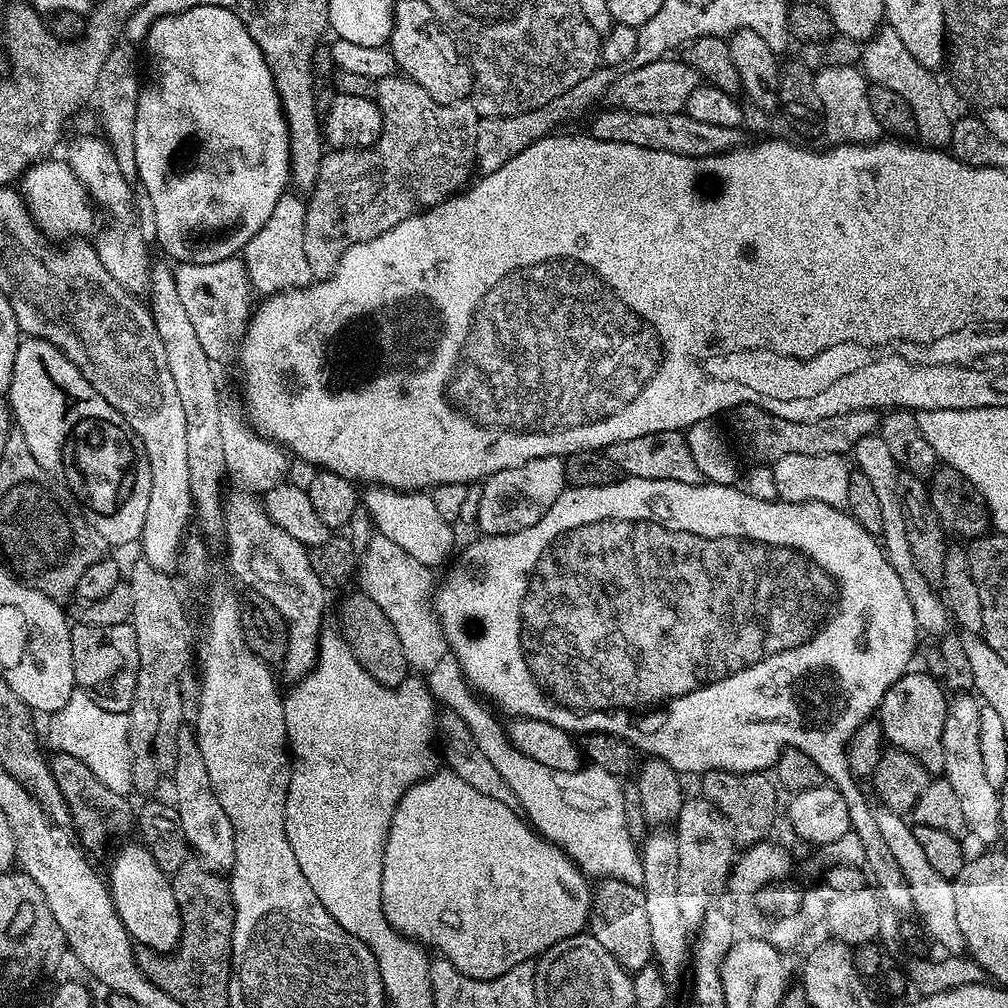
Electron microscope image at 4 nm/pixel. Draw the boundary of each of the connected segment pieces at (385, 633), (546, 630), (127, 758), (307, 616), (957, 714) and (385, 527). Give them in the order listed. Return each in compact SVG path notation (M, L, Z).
M359 590L353 592L340 608L340 633L349 644L356 660L362 664L362 668L378 683L395 688L410 674L410 667L404 658L394 626L388 621L384 611L366 594Z
M634 476L621 478L617 484L611 484L610 486L594 486L593 488L565 487L564 493L557 498L554 506L550 506L550 510L546 510L546 514L542 514L542 518L538 518L538 522L534 526L526 526L526 530L518 530L514 534L502 534L501 536L481 535L479 539L474 541L473 544L466 545L461 550L460 557L458 557L458 552L455 559L451 561L451 564L453 563L452 569L445 574L444 581L442 579L439 581L438 587L435 589L434 609L437 617L439 617L441 628L445 632L445 638L448 640L449 649L457 656L457 660L464 670L465 679L481 697L486 698L488 696L489 701L487 700L487 703L489 705L497 704L505 712L505 717L524 716L526 718L538 718L542 722L550 722L554 726L573 734L605 732L606 734L621 736L623 740L629 740L641 753L657 760L665 760L673 770L681 774L687 774L687 772L703 774L708 771L767 773L769 770L775 769L776 760L785 748L802 750L802 754L810 754L810 758L814 758L814 762L818 762L818 770L822 770L825 781L831 787L838 789L842 794L842 798L846 798L846 810L850 810L850 822L852 823L850 830L854 834L858 834L858 839L862 842L863 867L866 869L867 875L870 877L871 883L874 885L881 901L887 907L889 904L896 912L904 912L900 914L912 912L910 886L906 886L906 874L902 874L898 861L895 860L894 854L890 854L890 849L886 847L886 841L882 838L882 833L878 831L874 808L868 805L868 800L864 797L863 790L856 785L859 783L857 777L853 776L850 770L850 762L848 761L848 743L854 734L854 730L858 730L858 726L862 726L862 722L871 720L877 715L886 690L890 690L890 686L894 686L894 682L898 682L898 678L909 671L911 664L908 663L911 662L912 655L916 652L918 629L914 618L914 609L910 607L910 598L906 598L906 589L902 587L902 578L898 578L898 574L894 571L894 566L890 566L881 541L877 537L870 535L866 530L862 530L862 526L858 526L856 519L853 516L849 516L845 509L826 506L822 502L791 504L779 498L772 501L760 501L758 498L752 497L743 487L731 484L710 484L707 482L687 484L686 482L670 482L669 480L647 480L646 478Z
M77 690L70 694L70 702L62 706L62 710L51 713L48 724L48 740L56 752L74 754L102 782L102 786L110 786L110 790L125 794L133 791L132 761L134 746L128 737L128 713L107 712L98 706L98 702L87 692Z
M229 491L223 497L224 531L222 541L228 547L228 568L255 595L266 598L278 614L282 614L284 625L288 631L288 645L282 661L284 676L288 682L303 680L316 666L316 655L320 653L320 633L324 623L324 595L326 589L318 582L318 574L314 574L314 566L310 566L309 549L298 538L286 534L282 526L278 526L264 513L261 501L250 491Z
M956 694L948 701L946 726L942 726L942 758L944 759L943 779L954 786L958 803L962 806L962 816L970 833L973 832L984 846L992 846L1002 836L1000 831L1000 794L986 778L982 762L982 746L978 746L978 733L982 718L981 701L972 694Z
M368 486L363 489L362 504L363 507L364 504L368 507L368 516L374 526L372 528L377 533L386 535L395 545L402 546L403 550L426 567L439 569L439 564L453 555L453 525L446 518L442 518L442 514L438 514L427 491L399 492L396 488Z

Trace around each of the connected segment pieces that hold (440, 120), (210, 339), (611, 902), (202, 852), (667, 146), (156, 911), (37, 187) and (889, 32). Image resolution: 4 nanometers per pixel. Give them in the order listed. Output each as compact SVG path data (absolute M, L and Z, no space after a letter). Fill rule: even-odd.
M393 74L375 81L374 99L384 119L378 142L363 150L332 150L320 163L320 173L305 203L305 256L313 277L327 278L350 246L376 238L398 226L415 212L433 208L448 197L456 195L469 183L468 175L476 163L475 134L480 115L468 100L457 104L439 104L418 86L418 82L403 74Z
M241 257L214 263L177 263L173 272L182 306L197 333L202 350L213 365L233 365L237 361L239 344L248 328L252 310L248 306L248 294L251 294L252 287Z
M604 878L600 885L592 888L592 914L587 927L610 954L630 974L641 972L653 963L652 939L650 938L650 921L646 914L644 889L639 884L622 882L618 878Z
M191 727L181 728L178 734L178 762L174 762L170 780L176 787L174 803L182 822L182 834L195 859L212 872L231 873L234 866L234 826L230 826L230 818L226 818L226 810L222 810L210 786L210 774L206 774L206 762L202 762L202 750L198 750L196 733Z
M619 106L613 112L600 112L592 120L591 136L596 140L626 142L643 148L666 150L683 156L715 156L717 152L727 152L741 143L740 128L714 126L710 122L698 122L698 118L688 115L687 111L674 114L650 114L631 112Z
M143 843L124 844L116 852L106 872L108 892L112 895L114 910L136 944L152 948L155 952L175 952L184 929L178 902L174 898L169 873L156 865Z
M45 158L33 164L19 181L18 188L23 195L24 203L28 205L28 215L32 217L32 223L41 233L48 234L61 228L64 232L73 232L73 237L87 237L87 232L96 224L97 209L82 182L78 182L78 178L72 173L71 166L63 159L52 159Z
M887 26L881 27L861 48L864 49L860 52L858 64L865 77L872 84L894 90L910 106L919 143L929 148L947 149L954 116L953 113L948 113L948 108L944 105L944 96L940 93L939 82L936 81L937 73L922 66L922 62L918 62L918 58L914 58L914 54L910 54L910 50L902 46L902 38L898 38L898 34L894 34L894 30Z

